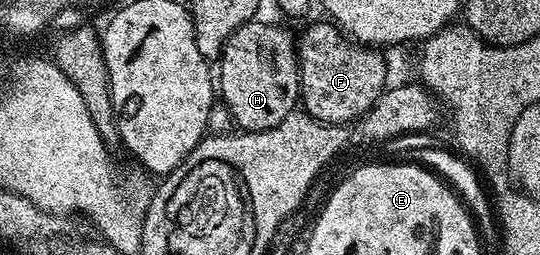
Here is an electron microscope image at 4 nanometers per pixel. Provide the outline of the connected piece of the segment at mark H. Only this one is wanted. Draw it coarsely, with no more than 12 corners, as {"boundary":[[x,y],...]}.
{"boundary":[[252,21],[217,60],[236,128],[273,129],[296,110],[297,39]]}

